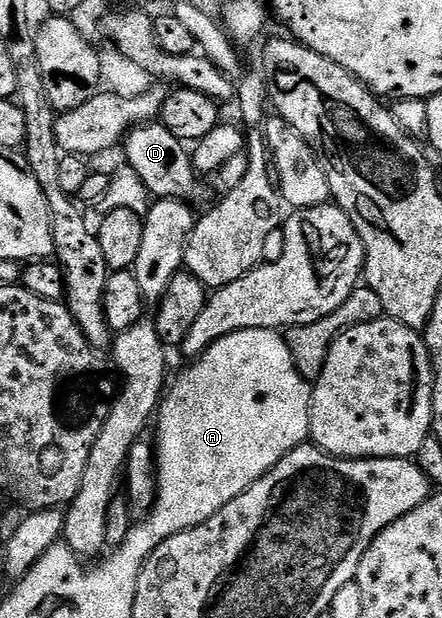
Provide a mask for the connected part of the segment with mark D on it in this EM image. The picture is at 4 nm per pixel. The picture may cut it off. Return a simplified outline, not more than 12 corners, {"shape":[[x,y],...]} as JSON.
{"shape":[[144,122],[122,143],[125,162],[159,200],[206,195],[191,152]]}

